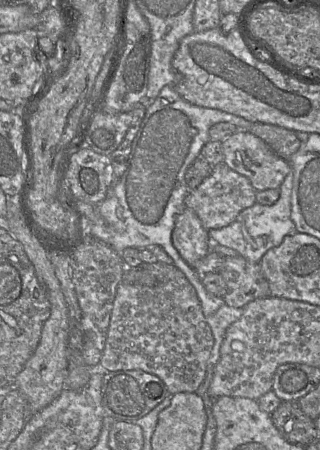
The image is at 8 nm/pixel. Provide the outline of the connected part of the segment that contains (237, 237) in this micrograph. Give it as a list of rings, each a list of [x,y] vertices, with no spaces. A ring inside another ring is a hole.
[[[292,170],[285,177],[280,186],[280,196],[272,205],[255,203],[242,210],[236,220],[230,225],[208,231],[210,246],[212,242],[231,248],[252,263],[259,263],[263,255],[271,248],[279,246],[285,236],[297,233],[296,226],[291,219],[291,195],[293,188]]]

